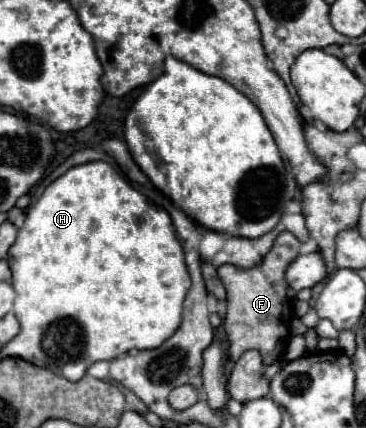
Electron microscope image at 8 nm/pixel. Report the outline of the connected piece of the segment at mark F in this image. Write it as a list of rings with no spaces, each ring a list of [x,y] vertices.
[[[282,232],[272,250],[264,256],[262,264],[256,268],[236,268],[232,264],[224,264],[218,268],[218,276],[226,288],[226,302],[228,302],[228,314],[224,320],[224,328],[226,328],[226,336],[228,336],[228,358],[232,362],[236,362],[242,352],[254,348],[262,354],[262,362],[264,364],[272,364],[276,360],[280,360],[284,346],[286,346],[286,334],[288,328],[282,322],[284,318],[284,310],[286,310],[286,298],[288,298],[288,284],[286,284],[286,268],[296,260],[298,256],[298,248],[300,242],[290,234],[290,232]]]

